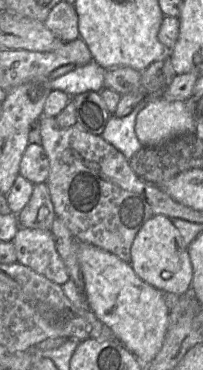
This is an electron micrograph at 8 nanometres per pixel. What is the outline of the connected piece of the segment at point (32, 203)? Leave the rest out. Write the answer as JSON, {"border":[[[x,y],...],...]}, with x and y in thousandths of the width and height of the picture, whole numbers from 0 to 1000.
{"border":[[[227,495],[172,497],[158,527],[84,581],[103,616],[246,622],[276,589]]]}

